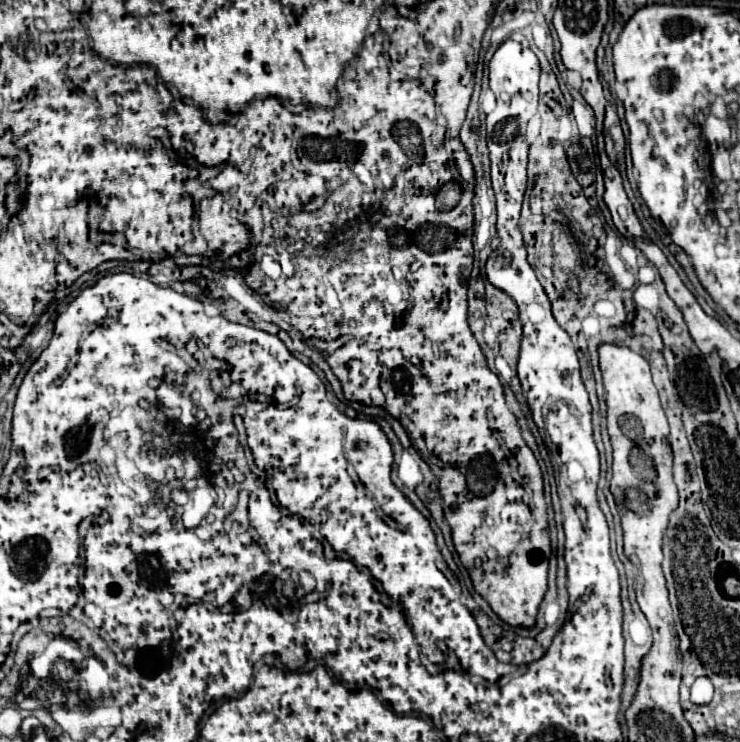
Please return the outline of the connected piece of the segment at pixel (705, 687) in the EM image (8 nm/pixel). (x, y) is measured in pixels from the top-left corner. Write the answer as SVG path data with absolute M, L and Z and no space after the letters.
M698 678L698 680L692 684L690 692L692 692L690 700L692 700L694 704L708 704L708 702L712 700L714 688L712 688L712 684L710 684L708 678Z

